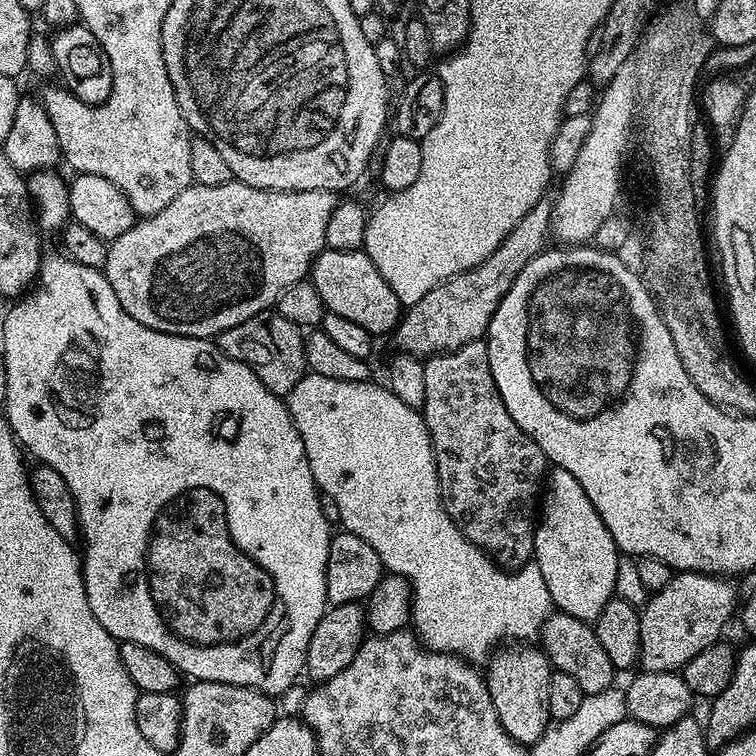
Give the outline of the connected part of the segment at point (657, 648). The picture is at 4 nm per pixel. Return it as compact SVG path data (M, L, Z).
M676 572L672 579L666 582L660 589L653 591L647 597L646 603L640 608L640 659L639 667L645 672L674 672L683 669L686 662L690 662L690 658L694 658L694 654L702 654L702 650L706 650L711 644L717 643L721 639L720 636L724 632L724 627L728 624L728 619L733 619L734 613L738 608L738 600L736 604L736 588L731 579L725 578L720 574L709 574L706 572Z

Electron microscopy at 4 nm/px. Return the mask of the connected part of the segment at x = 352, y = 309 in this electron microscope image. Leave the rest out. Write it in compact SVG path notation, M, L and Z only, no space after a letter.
M328 248L316 257L310 273L312 285L322 294L322 302L327 311L342 314L349 322L362 326L362 330L371 332L373 337L380 338L393 331L400 323L402 305L390 290L390 282L378 274L378 266L370 262L363 250L334 250Z

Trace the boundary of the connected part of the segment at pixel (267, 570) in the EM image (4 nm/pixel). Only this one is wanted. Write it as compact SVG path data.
M57 254L57 256L45 255L40 262L40 275L34 287L23 298L17 299L16 304L8 312L4 320L4 356L2 362L6 366L6 398L2 402L3 415L6 417L17 441L29 453L33 452L39 463L54 466L62 478L66 478L66 486L70 486L70 494L76 503L76 513L80 519L82 535L82 567L84 570L84 585L86 586L86 598L90 602L90 610L94 610L94 618L102 622L102 626L116 639L117 642L138 642L138 646L146 646L154 650L154 654L162 654L168 662L176 667L177 672L193 681L205 680L206 682L222 682L234 686L246 686L256 688L265 696L280 698L280 695L295 682L304 672L304 659L306 650L310 646L310 634L314 634L314 626L324 617L328 595L326 594L326 562L330 542L334 535L331 528L330 517L323 513L321 508L321 493L314 482L314 474L310 470L310 462L306 458L306 450L302 446L302 438L294 426L294 422L288 413L288 405L281 397L274 395L264 383L242 362L230 358L220 348L219 343L203 336L175 336L158 330L150 330L150 326L142 326L138 318L126 314L122 302L118 302L118 294L110 286L108 279L104 277L99 268L82 266L82 262L74 262L69 256Z

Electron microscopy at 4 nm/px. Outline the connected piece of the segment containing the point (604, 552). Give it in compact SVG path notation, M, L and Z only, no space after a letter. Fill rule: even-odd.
M553 467L547 473L546 495L538 512L534 553L534 563L538 566L538 570L542 570L542 578L546 578L546 590L550 590L553 605L561 613L587 622L595 622L598 614L602 614L602 606L606 606L606 602L610 602L616 595L615 579L620 556L621 553L610 530L606 530L606 522L602 522L594 502L586 498L586 490L582 490L578 478L574 478L570 470Z

